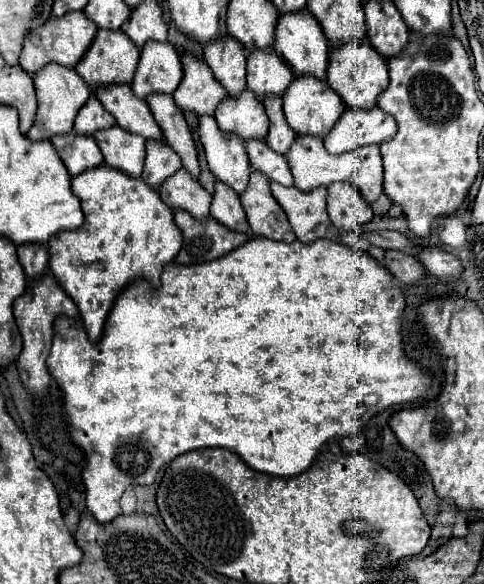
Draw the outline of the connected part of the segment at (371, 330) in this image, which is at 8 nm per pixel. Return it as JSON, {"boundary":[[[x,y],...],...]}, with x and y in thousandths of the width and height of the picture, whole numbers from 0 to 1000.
{"boundary":[[[519,406],[510,416],[494,420],[477,433],[436,450],[386,457],[345,450],[333,471],[329,495],[312,495],[304,485],[271,488],[262,498],[254,498],[250,509],[242,509],[242,519],[221,543],[213,580],[205,587],[188,587],[163,546],[147,550],[138,543],[122,543],[114,550],[114,577],[97,628],[130,670],[134,711],[147,728],[147,748],[180,779],[180,800],[171,807],[171,827],[180,837],[180,875],[200,889],[200,896],[229,896],[250,882],[246,854],[267,830],[312,830],[337,796],[353,793],[362,783],[386,772],[415,765],[473,769],[486,772],[527,807],[568,817],[610,817],[651,789],[659,769],[680,752],[746,741],[779,707],[808,693],[853,693],[878,687],[895,656],[895,639],[841,611],[829,570],[833,536],[837,505],[829,491],[816,485],[812,471],[795,461],[795,454],[787,454],[762,433],[733,430],[721,420],[688,416],[680,409],[655,409],[630,420],[622,413],[585,416],[552,406]]]}

